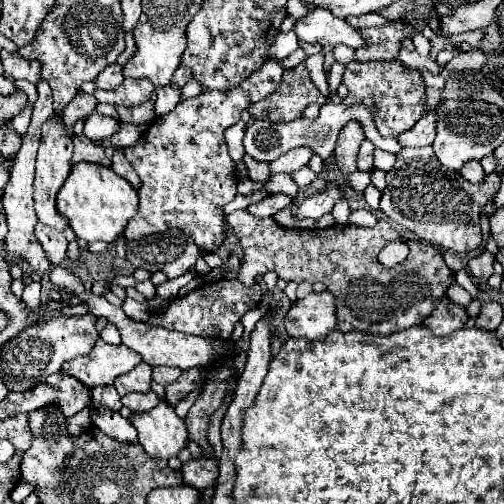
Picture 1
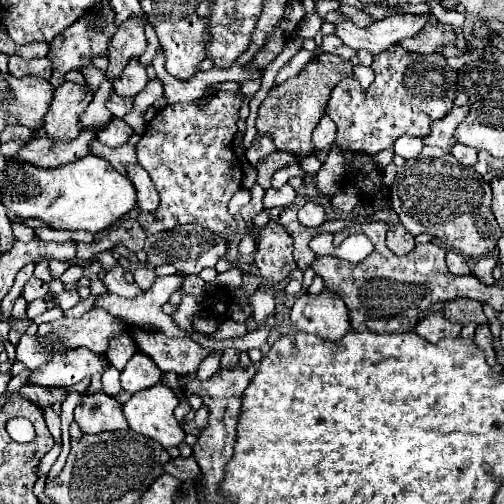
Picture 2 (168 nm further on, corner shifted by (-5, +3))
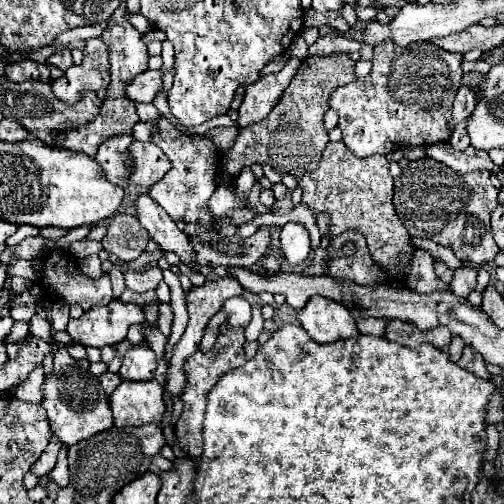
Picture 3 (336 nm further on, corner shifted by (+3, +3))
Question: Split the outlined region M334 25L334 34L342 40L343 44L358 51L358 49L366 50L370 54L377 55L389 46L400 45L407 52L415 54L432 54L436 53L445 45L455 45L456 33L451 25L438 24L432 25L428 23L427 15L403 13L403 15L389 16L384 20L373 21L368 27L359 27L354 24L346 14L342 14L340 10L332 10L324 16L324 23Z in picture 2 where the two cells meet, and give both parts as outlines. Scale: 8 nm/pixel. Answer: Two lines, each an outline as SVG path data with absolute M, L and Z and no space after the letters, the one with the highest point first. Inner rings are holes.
M332 10L324 16L324 23L334 25L334 34L343 44L358 51L366 50L377 55L389 46L397 45L400 40L414 36L427 25L427 15L403 13L403 15L389 16L384 20L373 21L368 27L359 27L340 10Z
M427 23L420 32L409 38L400 40L397 45L415 54L432 54L436 53L445 45L455 45L456 33L451 25L438 24L432 25Z

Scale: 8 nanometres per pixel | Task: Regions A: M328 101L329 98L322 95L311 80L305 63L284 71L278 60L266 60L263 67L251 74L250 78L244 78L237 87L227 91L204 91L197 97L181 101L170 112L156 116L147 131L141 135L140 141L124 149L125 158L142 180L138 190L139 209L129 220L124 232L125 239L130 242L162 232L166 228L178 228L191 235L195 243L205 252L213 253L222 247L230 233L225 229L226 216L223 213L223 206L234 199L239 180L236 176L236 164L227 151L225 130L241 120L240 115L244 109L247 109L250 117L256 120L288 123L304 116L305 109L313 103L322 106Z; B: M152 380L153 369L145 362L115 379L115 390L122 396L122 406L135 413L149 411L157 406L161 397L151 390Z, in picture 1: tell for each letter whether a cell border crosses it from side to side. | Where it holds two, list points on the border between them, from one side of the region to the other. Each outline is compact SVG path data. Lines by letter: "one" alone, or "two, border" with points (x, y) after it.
A: two, border (284, 71), (278, 86), (273, 91), (265, 98), (256, 100), (246, 108)
B: two, border (150, 390), (146, 392), (127, 392), (122, 396)

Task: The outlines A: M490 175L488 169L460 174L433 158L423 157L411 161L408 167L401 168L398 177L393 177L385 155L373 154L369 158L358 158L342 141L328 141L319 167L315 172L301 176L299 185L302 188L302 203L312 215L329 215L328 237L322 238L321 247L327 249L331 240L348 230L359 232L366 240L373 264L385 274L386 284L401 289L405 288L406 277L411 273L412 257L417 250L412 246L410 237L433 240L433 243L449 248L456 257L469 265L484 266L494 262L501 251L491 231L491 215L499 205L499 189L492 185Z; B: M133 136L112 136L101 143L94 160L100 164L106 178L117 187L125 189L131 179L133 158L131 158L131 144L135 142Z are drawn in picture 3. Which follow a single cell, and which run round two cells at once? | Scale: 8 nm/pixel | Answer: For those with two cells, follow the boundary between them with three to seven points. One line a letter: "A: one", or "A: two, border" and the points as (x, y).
A: two, border (393, 177), (392, 203), (397, 217), (410, 236)
B: one

